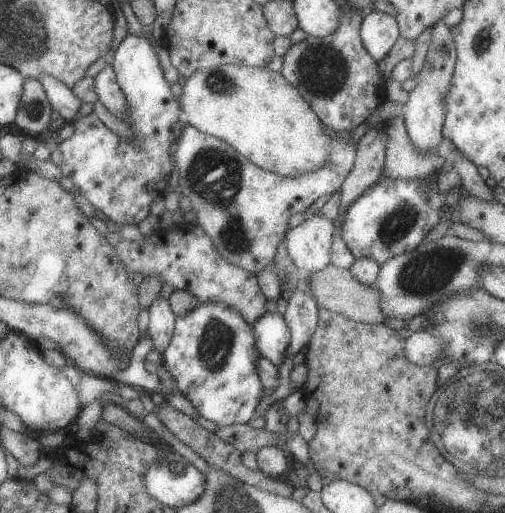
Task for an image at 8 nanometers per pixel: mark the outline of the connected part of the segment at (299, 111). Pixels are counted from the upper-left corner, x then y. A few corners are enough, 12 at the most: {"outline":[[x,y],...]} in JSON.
{"outline":[[201,69],[188,125],[267,172],[327,162],[331,137],[280,73]]}

